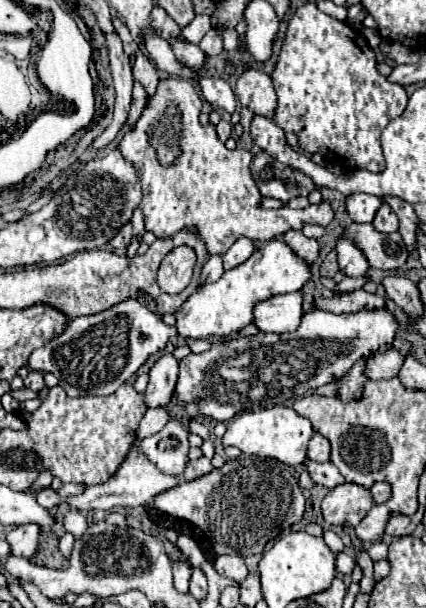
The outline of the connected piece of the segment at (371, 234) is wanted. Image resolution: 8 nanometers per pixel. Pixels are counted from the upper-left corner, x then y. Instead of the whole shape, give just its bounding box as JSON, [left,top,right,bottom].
[340,223,408,271]

